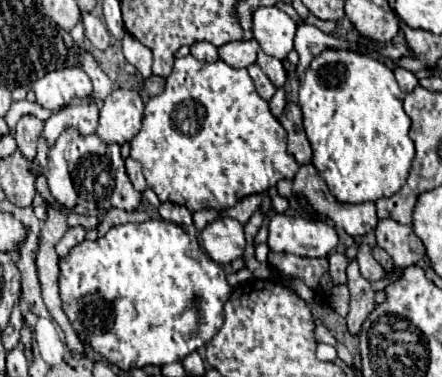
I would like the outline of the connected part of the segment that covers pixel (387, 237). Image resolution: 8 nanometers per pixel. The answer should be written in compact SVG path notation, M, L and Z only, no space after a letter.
M380 219L376 227L376 241L394 261L396 267L404 269L406 265L416 265L424 259L426 249L416 237L410 225L402 225L394 219Z

